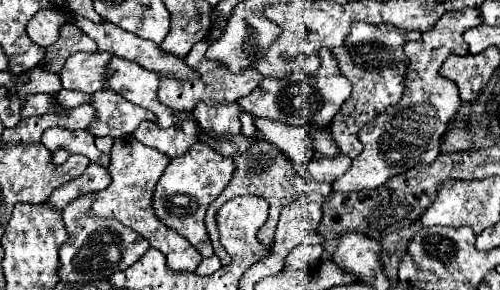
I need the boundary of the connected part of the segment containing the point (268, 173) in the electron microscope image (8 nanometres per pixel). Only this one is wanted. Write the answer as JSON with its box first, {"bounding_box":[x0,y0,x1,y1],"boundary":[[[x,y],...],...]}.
{"bounding_box":[205,141,297,265],"boundary":[[[255,141],[255,145],[251,145],[251,149],[247,149],[247,153],[237,153],[233,157],[233,163],[235,163],[235,173],[229,181],[229,185],[223,189],[223,193],[209,205],[207,209],[207,217],[205,217],[205,223],[207,223],[207,231],[209,231],[209,237],[211,237],[211,243],[215,247],[215,255],[221,259],[223,265],[229,265],[231,263],[231,255],[223,249],[221,241],[219,241],[219,227],[215,225],[215,213],[219,211],[219,207],[225,204],[227,199],[233,199],[233,197],[239,197],[239,195],[259,195],[263,197],[267,203],[269,203],[269,217],[265,221],[265,225],[259,229],[257,237],[261,243],[265,245],[273,245],[273,233],[275,233],[275,225],[277,225],[277,217],[279,217],[279,211],[281,207],[297,197],[297,189],[293,189],[293,179],[297,175],[293,163],[279,151],[279,147],[275,147],[273,143],[269,141]]]}

